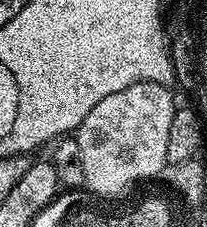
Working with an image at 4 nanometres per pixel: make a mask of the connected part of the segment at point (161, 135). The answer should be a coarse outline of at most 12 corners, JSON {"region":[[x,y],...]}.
{"region":[[172,90],[105,95],[74,134],[85,186],[119,199],[167,161]]}

